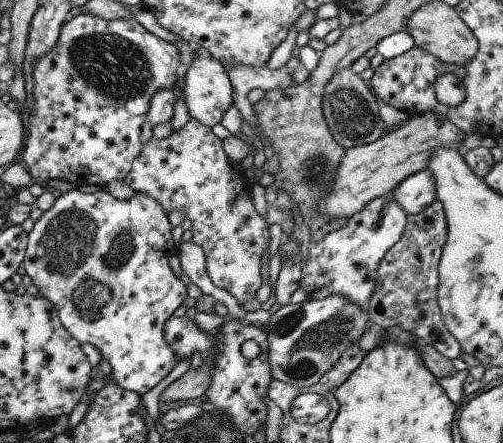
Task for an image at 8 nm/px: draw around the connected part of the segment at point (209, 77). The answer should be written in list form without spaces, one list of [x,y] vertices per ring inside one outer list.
[[[200,49],[189,65],[190,67],[184,73],[182,84],[182,98],[186,108],[188,108],[188,116],[201,125],[212,128],[221,121],[222,115],[231,107],[233,102],[231,86],[226,78],[224,66]]]

